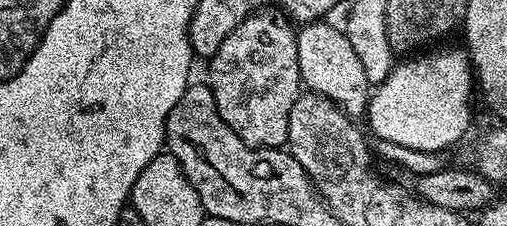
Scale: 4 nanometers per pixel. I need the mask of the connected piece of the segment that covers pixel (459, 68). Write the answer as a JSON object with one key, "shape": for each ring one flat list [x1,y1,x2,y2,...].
{"shape":[[463,48,435,50,432,54,422,54,400,61,403,62,400,66,399,63,392,65,387,79,378,83,377,89,370,95,365,122,369,130,371,125,370,133,372,135,375,133,383,142,419,149,421,152,443,152,446,151,446,146,461,141,463,133,471,126,471,86,473,90,471,57]]}

